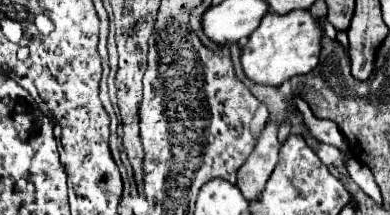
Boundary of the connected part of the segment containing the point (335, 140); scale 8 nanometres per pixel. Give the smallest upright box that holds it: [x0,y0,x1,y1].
[296,102,348,152]

